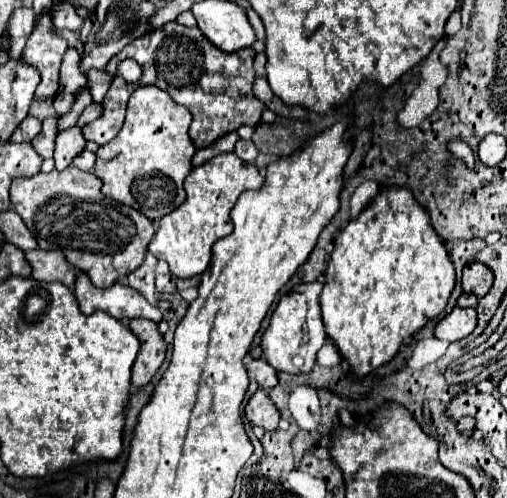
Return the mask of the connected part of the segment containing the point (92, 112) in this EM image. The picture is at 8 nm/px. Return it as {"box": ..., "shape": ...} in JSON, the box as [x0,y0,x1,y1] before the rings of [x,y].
{"box":[75,103,101,127],"shape":[[[91,103],[91,105],[79,115],[79,119],[77,119],[75,125],[77,125],[77,127],[83,127],[83,125],[95,121],[99,115],[101,115],[101,113],[99,113],[99,103]]]}

